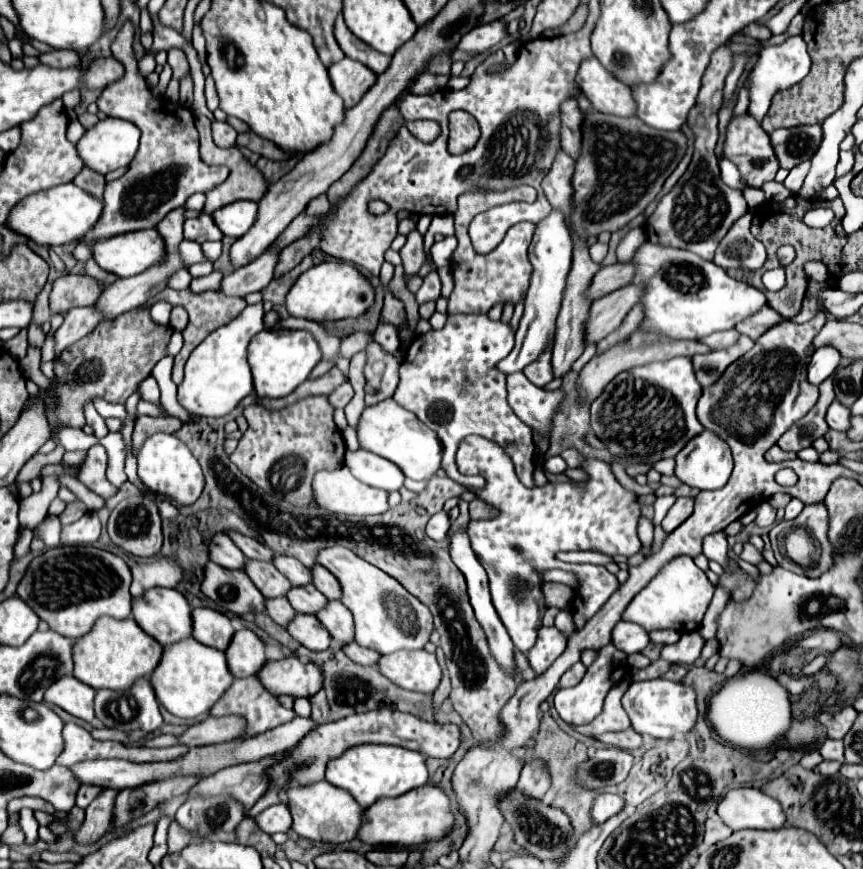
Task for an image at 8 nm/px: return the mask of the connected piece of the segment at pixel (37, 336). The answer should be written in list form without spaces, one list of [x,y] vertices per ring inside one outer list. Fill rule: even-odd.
[[[31,322],[29,328],[27,328],[27,332],[29,332],[29,342],[31,342],[31,344],[35,344],[35,346],[41,346],[41,344],[43,344],[45,334],[43,334],[43,330],[41,330],[39,324]]]

